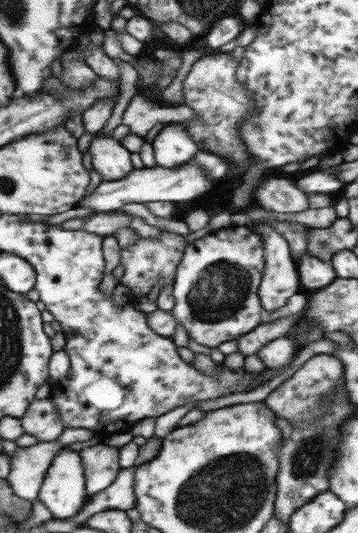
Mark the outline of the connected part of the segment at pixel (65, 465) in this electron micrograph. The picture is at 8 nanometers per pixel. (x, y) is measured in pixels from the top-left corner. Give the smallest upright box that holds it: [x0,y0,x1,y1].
[38,447,89,517]

